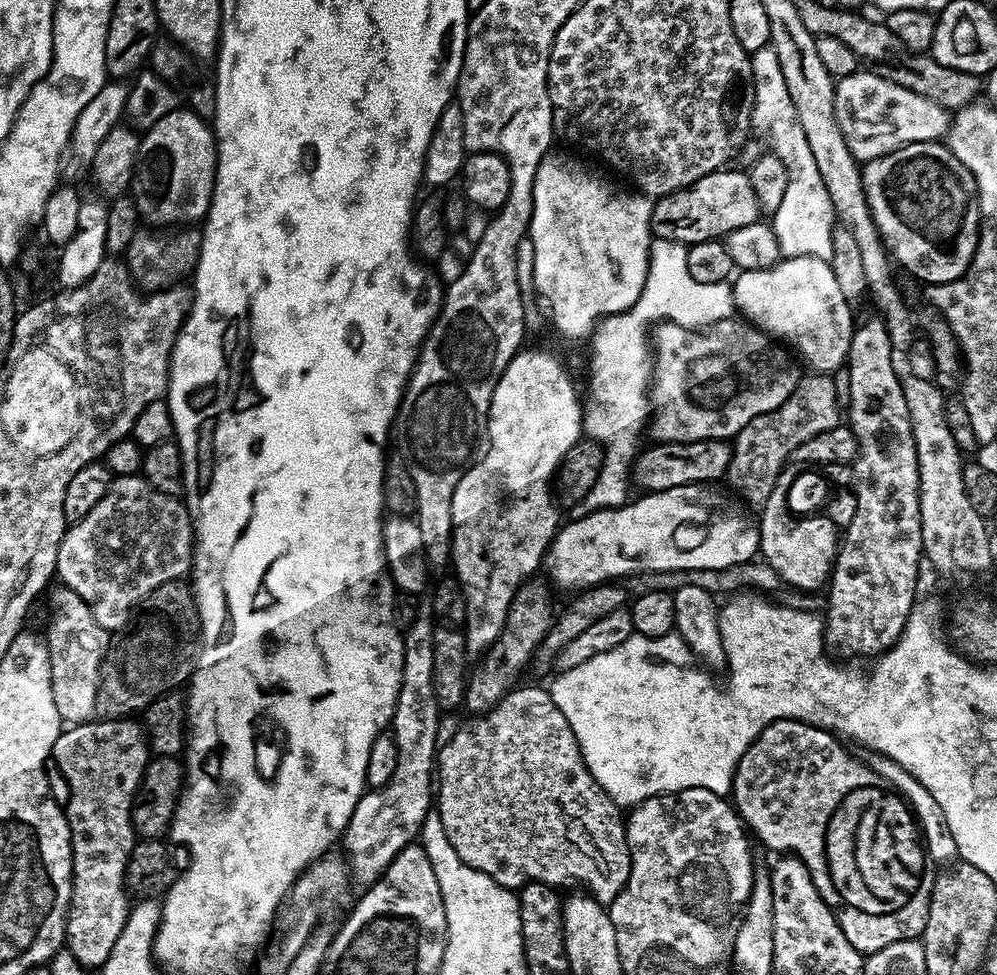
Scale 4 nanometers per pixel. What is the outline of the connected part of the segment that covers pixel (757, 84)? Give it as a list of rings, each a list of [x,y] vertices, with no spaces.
[[[771,46],[751,53],[752,81],[754,82],[754,106],[752,107],[752,128],[768,136],[771,155],[782,158],[788,171],[786,195],[782,206],[771,213],[770,223],[778,238],[781,257],[813,256],[819,260],[831,258],[831,234],[834,227],[834,213],[826,182],[818,174],[814,153],[806,142],[806,130],[796,117],[794,102],[790,102],[790,90],[786,90],[786,78],[782,78],[782,66],[778,66],[778,54]]]

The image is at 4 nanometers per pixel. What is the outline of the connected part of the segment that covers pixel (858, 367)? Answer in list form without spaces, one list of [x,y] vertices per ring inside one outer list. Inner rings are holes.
[[[872,314],[869,320],[864,320],[861,324],[859,321],[855,325],[846,361],[846,379],[850,390],[846,420],[856,436],[858,449],[854,461],[858,511],[854,513],[854,522],[843,529],[838,544],[836,562],[832,565],[830,583],[826,588],[828,616],[823,617],[824,646],[836,658],[875,658],[893,648],[910,618],[912,605],[918,599],[916,579],[920,576],[920,560],[922,564],[924,556],[918,454],[914,450],[914,434],[910,430],[910,410],[906,410],[906,398],[894,370],[892,354],[890,334],[879,315]]]

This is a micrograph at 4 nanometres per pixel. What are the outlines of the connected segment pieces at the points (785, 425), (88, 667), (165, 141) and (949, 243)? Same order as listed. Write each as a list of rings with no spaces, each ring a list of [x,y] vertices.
[[[828,374],[801,375],[798,386],[790,398],[782,402],[782,406],[751,420],[731,441],[727,487],[745,505],[762,506],[766,498],[770,498],[785,464],[793,459],[796,448],[802,446],[802,442],[813,440],[818,434],[835,428],[841,420],[842,406],[836,397],[836,380]]]
[[[56,586],[47,596],[48,604],[52,607],[46,643],[50,654],[54,706],[58,706],[58,714],[65,725],[83,724],[93,719],[96,710],[100,667],[108,652],[110,632],[109,629],[98,626],[90,606],[86,606],[84,599],[74,594],[74,590]]]
[[[181,106],[140,136],[130,195],[145,225],[192,226],[203,221],[215,184],[216,138],[205,117]]]
[[[934,140],[907,144],[890,154],[867,161],[862,173],[870,214],[891,259],[897,265],[900,263],[910,275],[925,280],[928,286],[962,278],[974,258],[980,237],[980,198],[974,174],[954,158],[947,146]]]

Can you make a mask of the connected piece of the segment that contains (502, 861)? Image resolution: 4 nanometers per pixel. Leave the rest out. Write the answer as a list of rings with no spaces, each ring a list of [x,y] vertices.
[[[517,686],[511,692],[505,694],[502,702],[494,706],[490,711],[472,718],[469,724],[464,724],[452,737],[445,739],[438,748],[438,811],[440,821],[444,827],[446,838],[450,846],[474,870],[482,870],[494,882],[501,884],[503,888],[519,890],[531,880],[561,886],[560,884],[581,884],[583,891],[600,904],[605,906],[614,902],[618,894],[626,886],[630,878],[630,850],[628,849],[628,833],[626,820],[618,805],[608,797],[598,786],[598,782],[590,774],[586,762],[580,753],[578,742],[574,738],[574,730],[570,730],[570,722],[566,722],[566,714],[558,710],[551,691],[544,688],[524,688]]]

